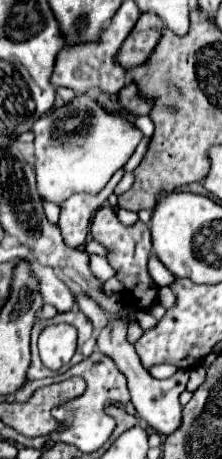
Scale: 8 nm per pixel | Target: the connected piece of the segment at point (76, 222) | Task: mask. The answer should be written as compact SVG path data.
M117 170L109 184L97 194L73 194L69 200L61 204L59 228L65 244L69 248L81 248L89 234L89 222L93 214L105 204L105 200L113 194L115 186L123 178L123 170Z

